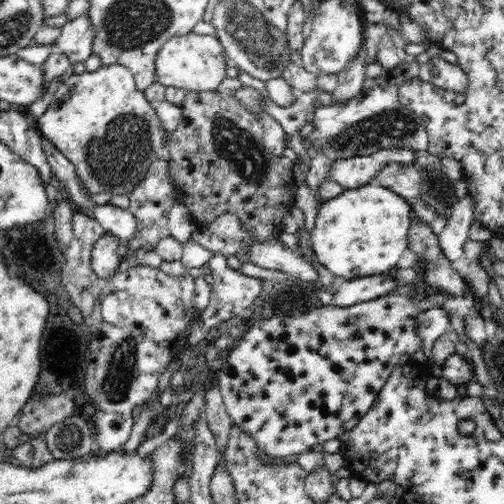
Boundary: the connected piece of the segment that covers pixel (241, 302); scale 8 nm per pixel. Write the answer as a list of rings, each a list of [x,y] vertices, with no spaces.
[[[216,253],[208,261],[210,264],[210,272],[214,277],[215,283],[211,290],[210,303],[206,310],[201,312],[201,316],[192,323],[185,345],[196,346],[201,341],[206,339],[210,330],[217,326],[218,323],[230,320],[231,318],[240,316],[239,313],[247,308],[254,308],[258,301],[258,296],[262,294],[264,290],[264,284],[262,279],[243,275],[239,271],[232,269],[226,265],[226,256],[222,253]]]

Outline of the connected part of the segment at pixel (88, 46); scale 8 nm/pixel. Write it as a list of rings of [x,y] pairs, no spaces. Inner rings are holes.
[[[82,14],[69,19],[62,26],[61,36],[56,40],[56,48],[70,58],[70,62],[84,62],[93,54],[94,38],[96,38],[94,23],[90,15]]]

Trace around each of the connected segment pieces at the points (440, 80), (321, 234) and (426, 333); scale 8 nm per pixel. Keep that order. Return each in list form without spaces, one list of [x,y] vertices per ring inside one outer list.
[[[434,56],[427,63],[420,63],[418,78],[456,94],[464,94],[469,84],[467,74],[457,63],[448,63],[438,56]]]
[[[373,182],[345,189],[338,196],[322,200],[311,229],[312,258],[330,274],[346,281],[379,275],[396,268],[407,246],[412,214],[410,207],[411,201]]]
[[[440,305],[432,307],[430,310],[422,313],[416,318],[418,335],[425,343],[424,354],[429,356],[432,354],[431,347],[442,334],[450,330],[452,324],[452,316],[450,312]]]

